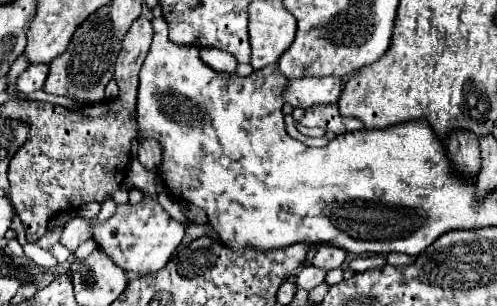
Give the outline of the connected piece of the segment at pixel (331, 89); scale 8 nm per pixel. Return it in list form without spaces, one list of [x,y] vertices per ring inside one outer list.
[[[308,77],[308,79],[290,81],[284,91],[284,99],[292,107],[308,109],[320,103],[336,105],[340,99],[340,93],[342,93],[340,77]]]

